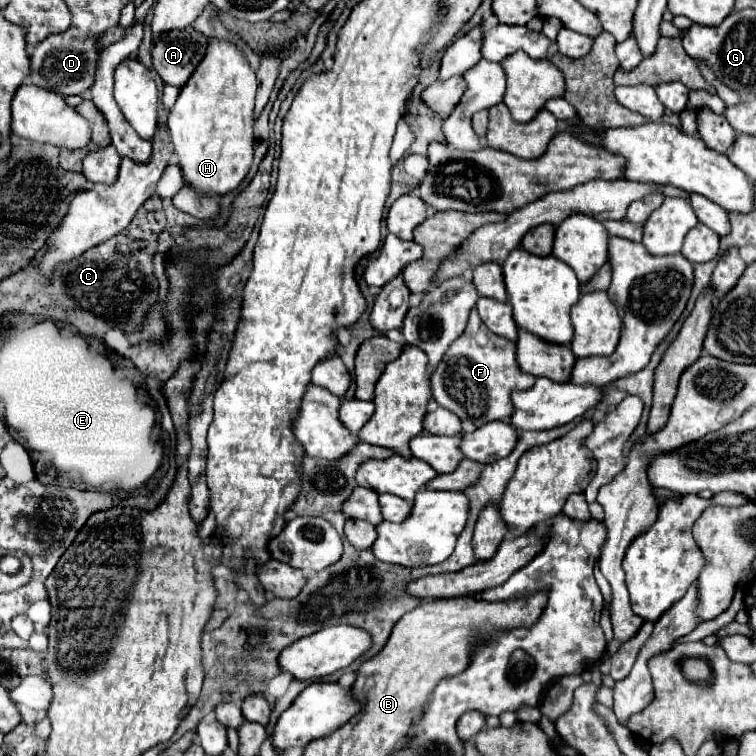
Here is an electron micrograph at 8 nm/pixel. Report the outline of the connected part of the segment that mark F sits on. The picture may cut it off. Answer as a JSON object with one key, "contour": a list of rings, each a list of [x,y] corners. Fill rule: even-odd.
{"contour":[[[473,308],[465,332],[449,346],[443,362],[433,372],[431,390],[439,406],[449,408],[461,420],[483,426],[491,420],[507,420],[511,416],[511,390],[531,388],[533,382],[535,376],[523,372],[515,362],[515,344],[493,334]]]}

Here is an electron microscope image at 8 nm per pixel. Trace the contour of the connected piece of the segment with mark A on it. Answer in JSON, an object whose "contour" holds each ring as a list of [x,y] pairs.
{"contour":[[[195,28],[169,30],[153,40],[153,68],[165,84],[181,88],[189,74],[203,60],[207,38]]]}

